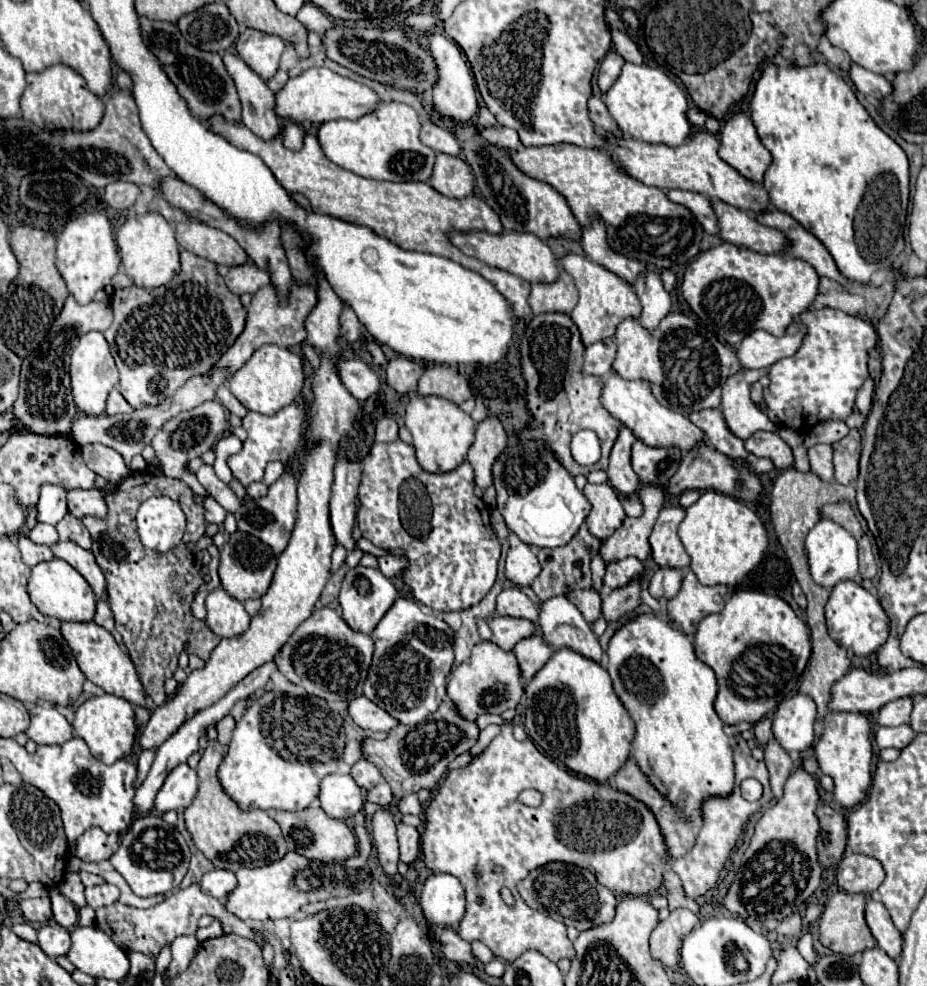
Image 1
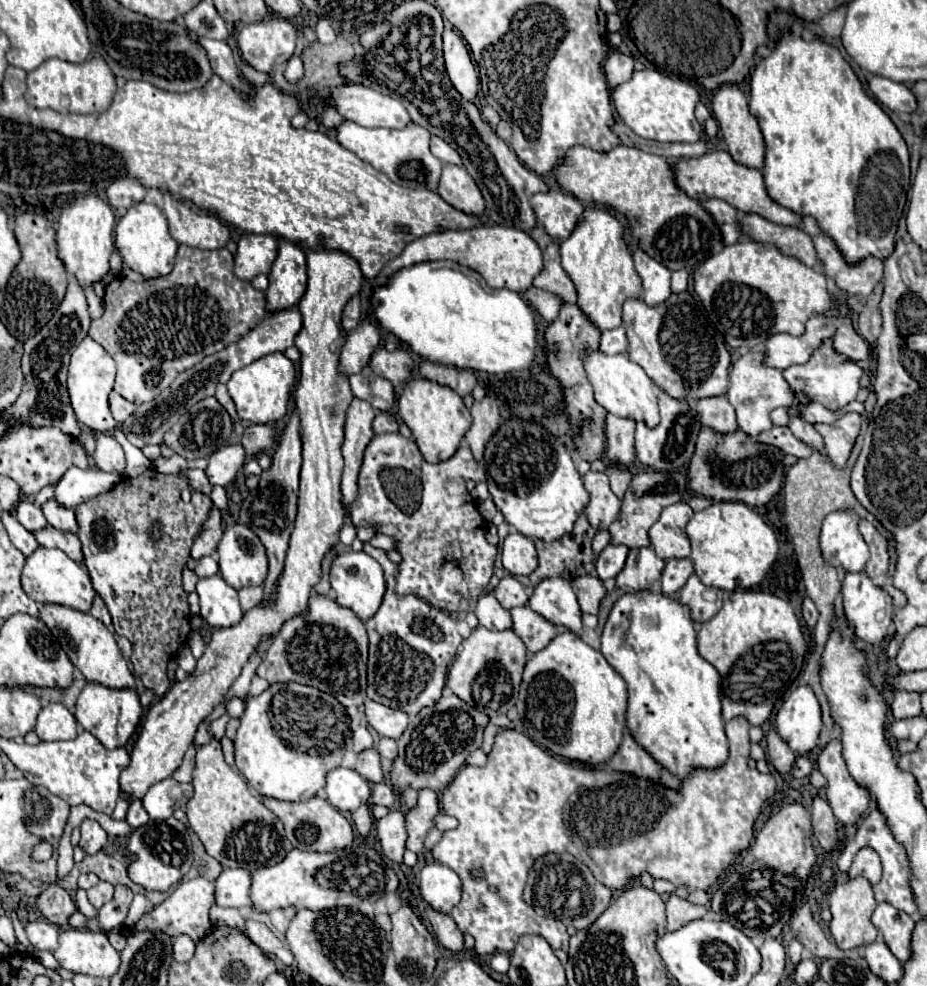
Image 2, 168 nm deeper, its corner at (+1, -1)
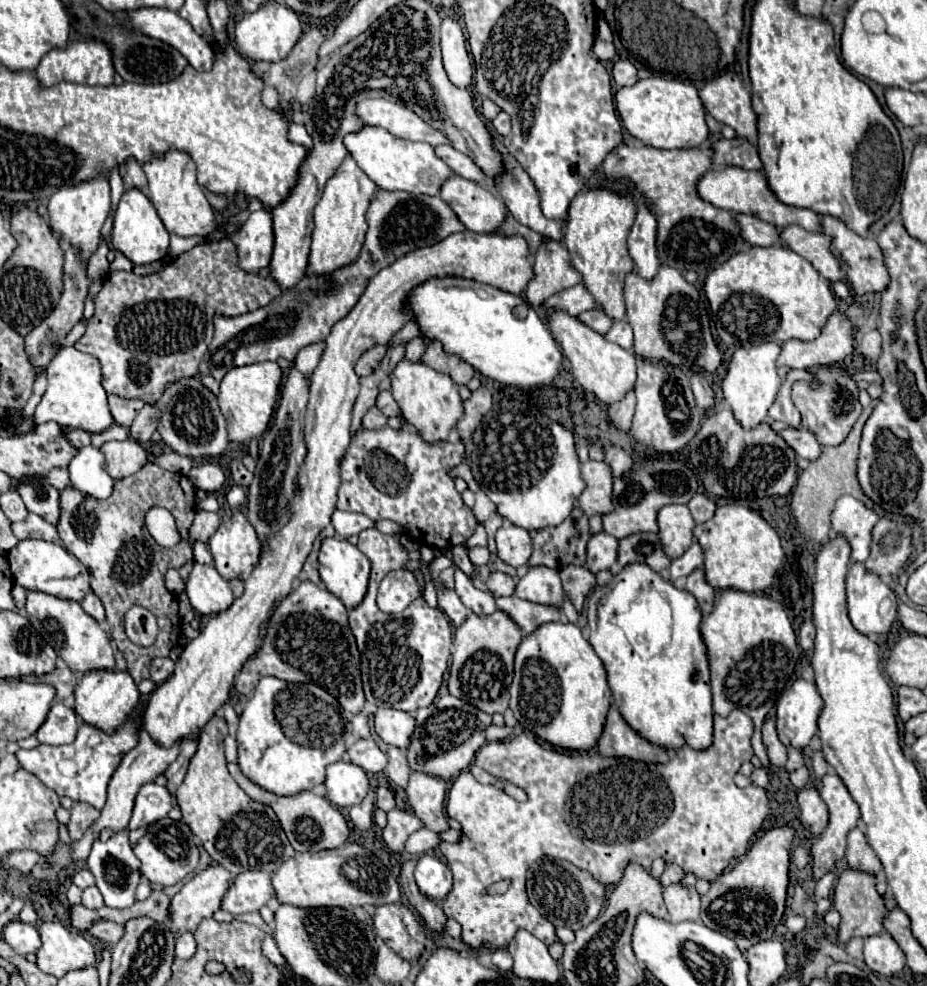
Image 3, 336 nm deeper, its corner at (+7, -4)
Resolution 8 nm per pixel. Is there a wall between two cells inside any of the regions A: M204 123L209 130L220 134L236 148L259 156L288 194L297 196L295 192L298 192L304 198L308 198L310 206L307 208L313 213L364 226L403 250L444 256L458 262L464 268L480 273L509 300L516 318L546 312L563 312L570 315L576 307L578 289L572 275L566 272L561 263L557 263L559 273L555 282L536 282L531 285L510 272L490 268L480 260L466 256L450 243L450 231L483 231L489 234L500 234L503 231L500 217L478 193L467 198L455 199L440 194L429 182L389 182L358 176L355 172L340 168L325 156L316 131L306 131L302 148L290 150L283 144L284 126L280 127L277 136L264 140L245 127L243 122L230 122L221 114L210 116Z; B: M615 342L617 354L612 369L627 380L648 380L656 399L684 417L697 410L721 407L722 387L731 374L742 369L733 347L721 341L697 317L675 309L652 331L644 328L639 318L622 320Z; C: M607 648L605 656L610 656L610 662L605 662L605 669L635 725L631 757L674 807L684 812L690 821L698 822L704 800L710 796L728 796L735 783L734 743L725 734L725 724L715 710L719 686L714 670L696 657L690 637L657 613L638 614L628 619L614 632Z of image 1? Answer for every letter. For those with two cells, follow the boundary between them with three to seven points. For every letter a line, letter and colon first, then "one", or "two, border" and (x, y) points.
A: two, border (531, 285), (528, 305), (532, 314)
B: one
C: one

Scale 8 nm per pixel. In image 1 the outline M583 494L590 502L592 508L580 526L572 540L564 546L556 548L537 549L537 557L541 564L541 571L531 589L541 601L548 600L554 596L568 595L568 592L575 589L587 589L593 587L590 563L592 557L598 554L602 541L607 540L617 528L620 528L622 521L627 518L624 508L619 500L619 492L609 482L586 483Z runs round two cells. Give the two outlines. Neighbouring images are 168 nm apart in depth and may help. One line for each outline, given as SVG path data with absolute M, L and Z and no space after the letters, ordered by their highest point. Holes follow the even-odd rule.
M604 482L586 483L583 494L592 506L585 520L589 532L600 541L607 540L627 518L619 492L609 482Z
M583 523L568 544L556 548L537 549L536 553L541 564L541 571L539 576L532 582L531 589L536 593L538 599L545 601L554 596L568 595L568 592L575 589L592 588L590 563L592 557L599 553L601 545L602 541L593 536L589 532L587 524Z

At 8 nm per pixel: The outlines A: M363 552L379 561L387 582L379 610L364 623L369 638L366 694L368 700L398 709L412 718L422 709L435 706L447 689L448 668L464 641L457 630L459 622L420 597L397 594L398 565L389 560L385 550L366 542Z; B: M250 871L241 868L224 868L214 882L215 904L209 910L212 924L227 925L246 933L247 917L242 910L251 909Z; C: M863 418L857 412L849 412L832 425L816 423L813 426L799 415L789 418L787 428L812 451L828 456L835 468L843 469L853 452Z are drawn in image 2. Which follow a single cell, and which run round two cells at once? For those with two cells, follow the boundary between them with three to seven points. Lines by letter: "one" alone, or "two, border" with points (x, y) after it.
A: one
B: two, border (215, 904), (235, 906), (241, 910)
C: two, border (814, 425), (814, 428), (823, 439), (826, 455)

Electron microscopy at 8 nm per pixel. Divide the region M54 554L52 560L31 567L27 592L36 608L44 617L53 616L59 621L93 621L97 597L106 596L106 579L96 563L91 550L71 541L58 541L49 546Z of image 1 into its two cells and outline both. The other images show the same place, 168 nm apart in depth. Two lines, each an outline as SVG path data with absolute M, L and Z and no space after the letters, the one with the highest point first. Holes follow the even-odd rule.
M58 541L49 547L54 557L68 562L72 568L82 574L92 587L96 597L106 596L106 579L91 550L86 550L71 541Z
M52 558L31 567L27 592L36 608L44 617L53 616L59 621L88 622L93 621L96 608L96 595L82 574L61 558Z

